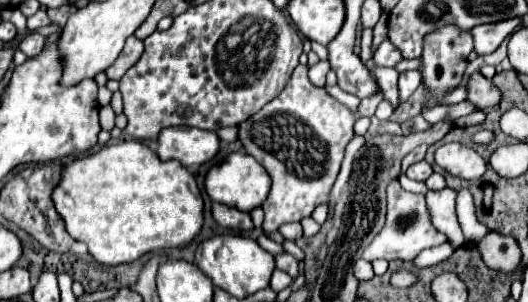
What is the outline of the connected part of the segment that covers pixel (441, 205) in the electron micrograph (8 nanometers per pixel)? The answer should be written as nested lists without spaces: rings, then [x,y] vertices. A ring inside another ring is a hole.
[[[451,187],[439,189],[439,191],[427,191],[427,203],[429,211],[433,215],[433,225],[447,235],[449,243],[457,249],[465,245],[459,221],[457,221],[457,211],[455,211],[455,201],[457,201],[457,191]]]

